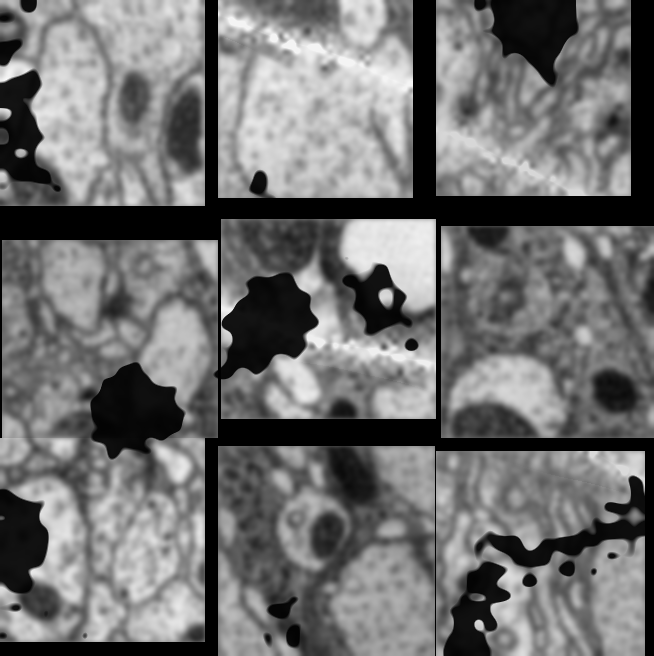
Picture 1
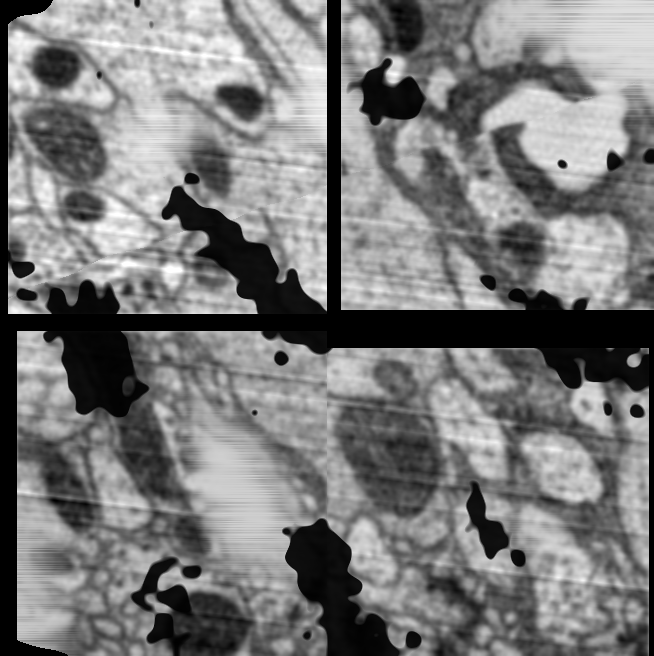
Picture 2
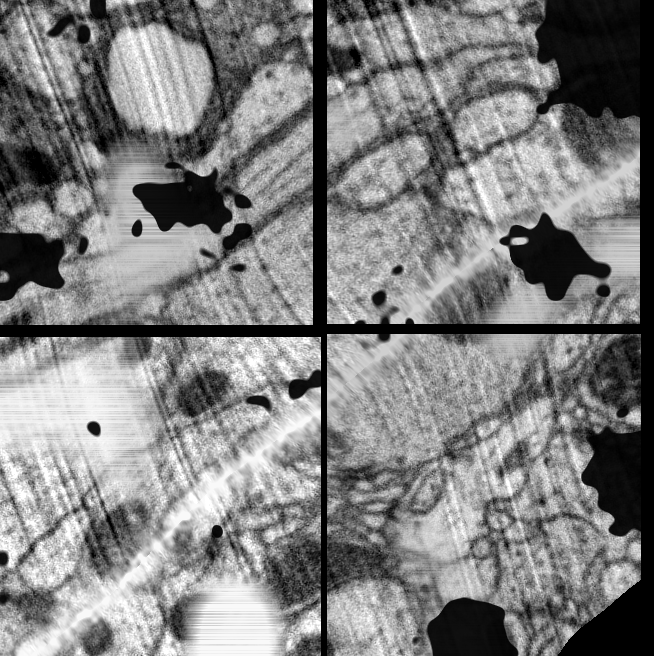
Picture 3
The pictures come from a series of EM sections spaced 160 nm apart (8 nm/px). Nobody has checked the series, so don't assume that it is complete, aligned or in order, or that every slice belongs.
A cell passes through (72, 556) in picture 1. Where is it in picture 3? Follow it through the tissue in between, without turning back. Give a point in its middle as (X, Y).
(340, 648)

